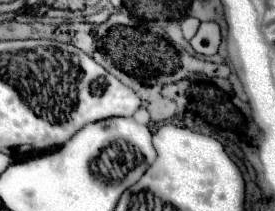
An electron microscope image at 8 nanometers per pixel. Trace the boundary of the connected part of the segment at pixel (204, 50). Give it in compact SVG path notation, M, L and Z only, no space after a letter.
M207 21L201 23L195 37L189 43L195 49L195 53L199 53L199 55L215 55L217 49L219 49L219 43L221 43L219 25L217 27L207 27Z

